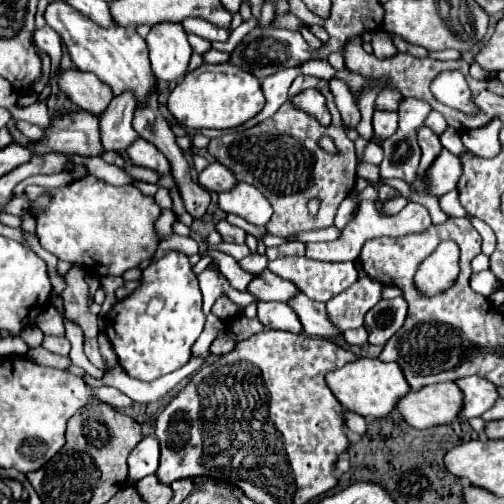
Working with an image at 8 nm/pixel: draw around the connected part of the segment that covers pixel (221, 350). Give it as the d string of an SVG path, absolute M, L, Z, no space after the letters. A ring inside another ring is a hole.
M227 333L217 337L210 346L209 351L215 355L224 355L234 349L236 342Z

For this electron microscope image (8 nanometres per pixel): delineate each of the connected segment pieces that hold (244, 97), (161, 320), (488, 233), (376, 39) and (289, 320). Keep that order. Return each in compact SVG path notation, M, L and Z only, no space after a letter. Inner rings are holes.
M203 64L197 70L189 72L171 92L169 96L169 110L173 112L173 116L177 118L179 124L183 124L185 128L235 128L245 124L247 120L251 120L255 114L259 114L265 106L265 96L261 92L261 82L237 68L227 64L217 64L217 66L209 66Z
M167 252L155 264L143 270L141 286L119 300L105 316L106 329L119 364L137 380L151 382L185 366L191 358L191 346L205 326L201 310L201 292L189 258L183 252Z
M471 218L471 224L475 226L475 230L481 234L481 238L483 238L483 248L495 248L495 234L493 234L493 230L485 224L485 222L481 222L481 220L477 220L477 218Z
M375 30L371 32L373 40L371 40L371 46L373 46L373 52L377 58L385 58L385 56L391 56L395 54L395 44L393 44L393 36L383 32L383 30Z
M259 302L257 316L263 326L273 330L287 330L295 334L303 330L297 314L285 302Z

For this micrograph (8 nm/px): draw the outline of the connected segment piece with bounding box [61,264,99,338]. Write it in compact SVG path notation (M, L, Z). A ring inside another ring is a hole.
M75 264L65 274L67 288L61 296L63 296L63 302L65 302L65 316L79 324L85 338L95 338L97 332L99 332L97 330L97 316L89 312L93 298L89 296L89 286L83 280L83 274L85 274L85 270Z

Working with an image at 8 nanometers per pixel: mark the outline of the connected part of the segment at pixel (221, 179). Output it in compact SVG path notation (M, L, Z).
M213 162L199 174L199 184L209 192L227 192L235 188L237 178L229 168L219 162Z

